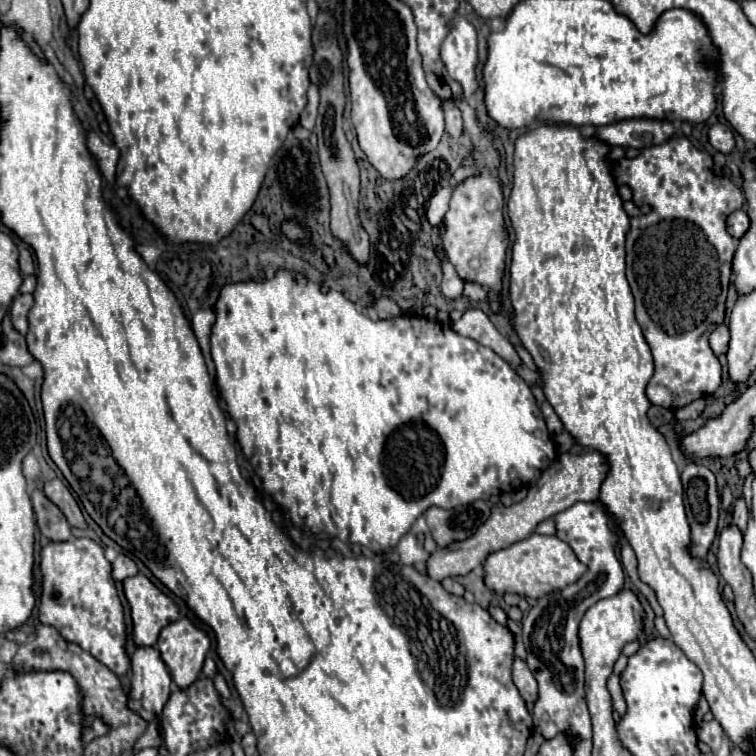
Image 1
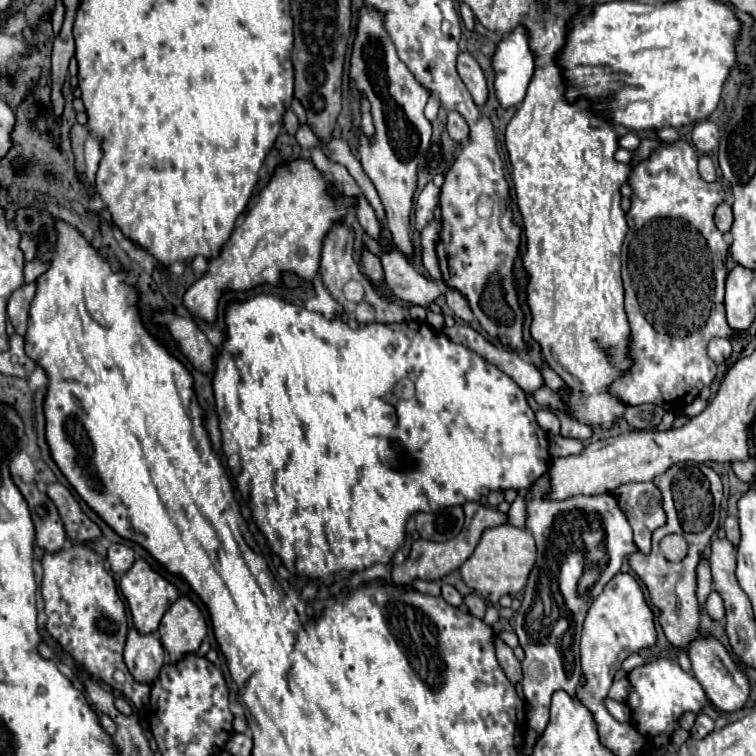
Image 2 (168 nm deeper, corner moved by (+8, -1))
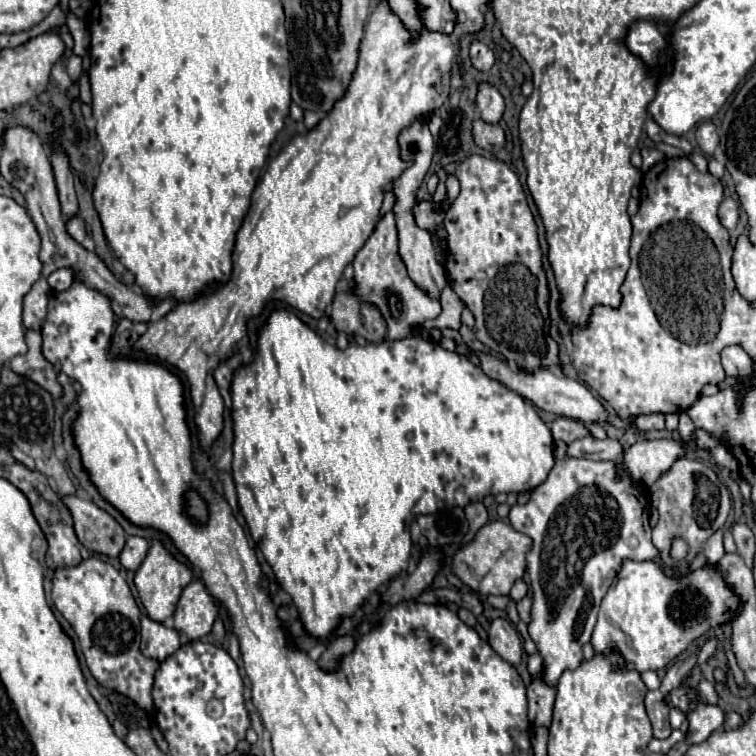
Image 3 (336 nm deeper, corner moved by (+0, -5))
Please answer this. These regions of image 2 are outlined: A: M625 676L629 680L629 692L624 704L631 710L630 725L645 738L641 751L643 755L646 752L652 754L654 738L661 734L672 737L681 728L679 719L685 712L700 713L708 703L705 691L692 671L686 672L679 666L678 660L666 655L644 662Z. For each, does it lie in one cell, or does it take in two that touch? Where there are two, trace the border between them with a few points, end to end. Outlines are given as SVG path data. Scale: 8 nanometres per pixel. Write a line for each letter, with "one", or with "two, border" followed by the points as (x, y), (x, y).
A: one

